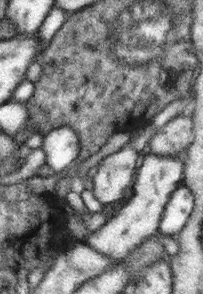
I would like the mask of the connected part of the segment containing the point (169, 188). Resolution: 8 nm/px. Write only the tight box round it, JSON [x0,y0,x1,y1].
[85,153,185,259]

